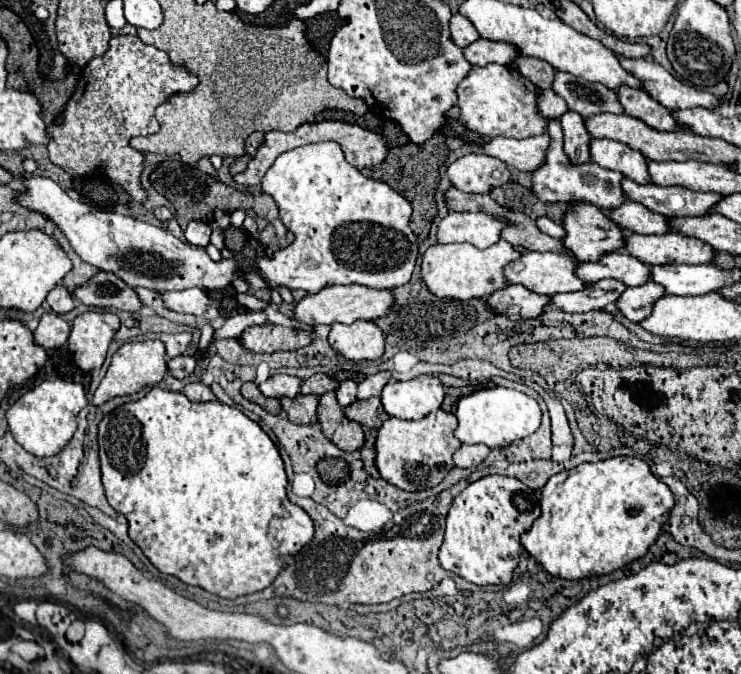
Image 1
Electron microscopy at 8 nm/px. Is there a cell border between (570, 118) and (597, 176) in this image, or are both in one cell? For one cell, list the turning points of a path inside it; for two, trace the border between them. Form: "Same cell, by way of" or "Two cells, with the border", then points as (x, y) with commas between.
Two cells, with the border (561, 118), (562, 131), (564, 132), (564, 153), (568, 155), (570, 161), (572, 161), (572, 163), (575, 164), (587, 163), (591, 160)

